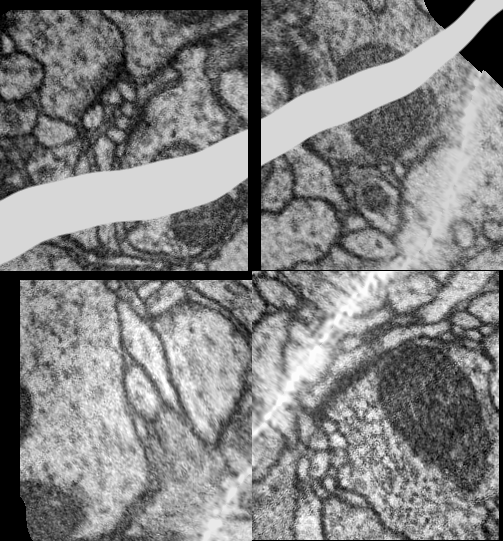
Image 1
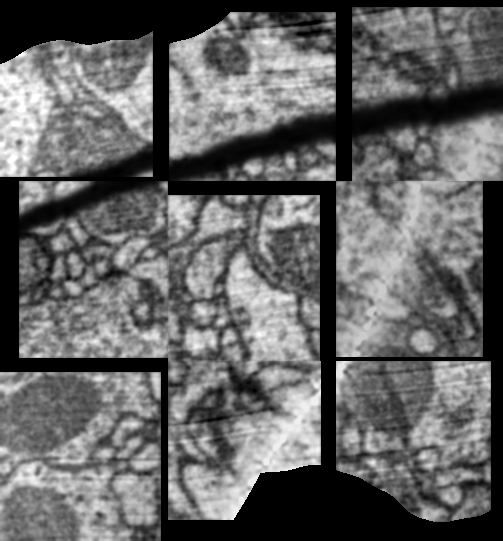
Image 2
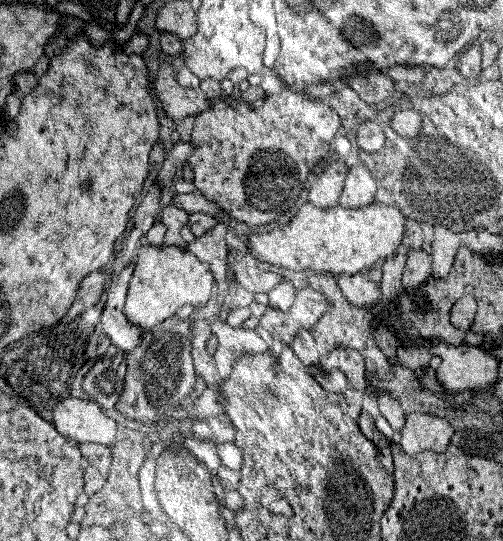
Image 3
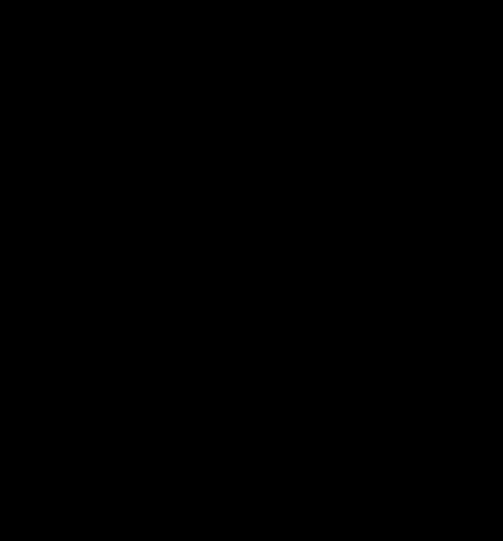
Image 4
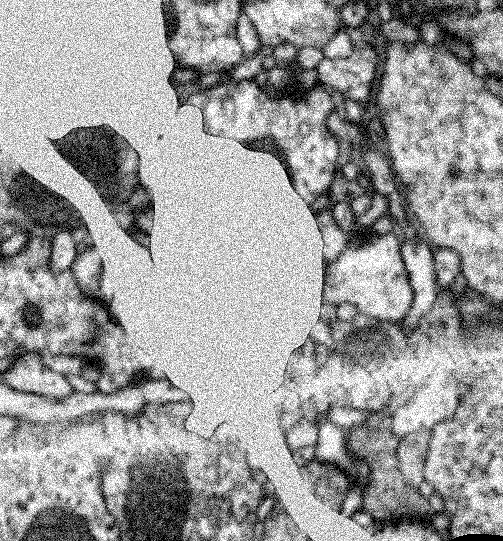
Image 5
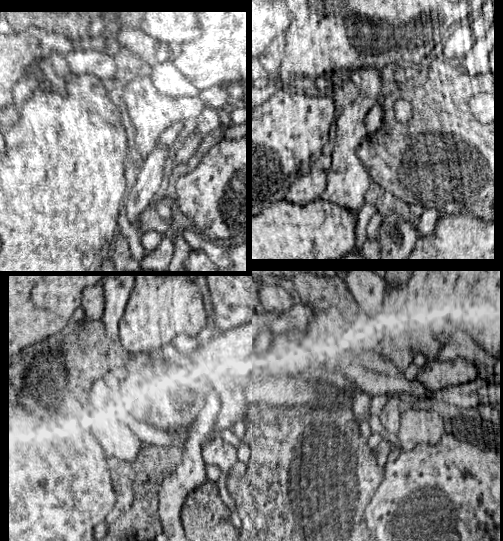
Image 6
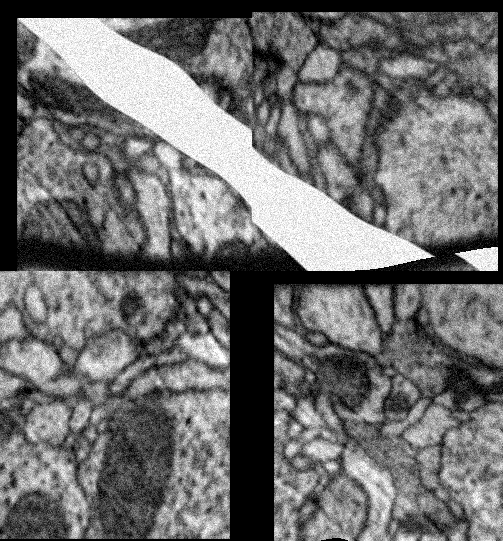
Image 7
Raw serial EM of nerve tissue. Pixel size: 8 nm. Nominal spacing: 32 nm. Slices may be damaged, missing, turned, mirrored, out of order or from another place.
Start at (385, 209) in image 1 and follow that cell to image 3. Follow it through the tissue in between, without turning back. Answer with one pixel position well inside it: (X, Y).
(419, 267)

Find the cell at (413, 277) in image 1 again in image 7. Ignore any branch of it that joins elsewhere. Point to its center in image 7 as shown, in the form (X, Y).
(106, 355)

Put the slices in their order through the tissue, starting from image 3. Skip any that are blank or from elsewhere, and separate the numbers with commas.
3, 2, 5, 6, 7, 1

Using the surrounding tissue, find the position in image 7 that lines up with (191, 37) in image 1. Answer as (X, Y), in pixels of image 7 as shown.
(201, 69)

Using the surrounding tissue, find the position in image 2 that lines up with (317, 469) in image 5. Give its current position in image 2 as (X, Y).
(38, 259)

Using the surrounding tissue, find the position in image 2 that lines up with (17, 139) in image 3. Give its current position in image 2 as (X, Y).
(295, 51)

